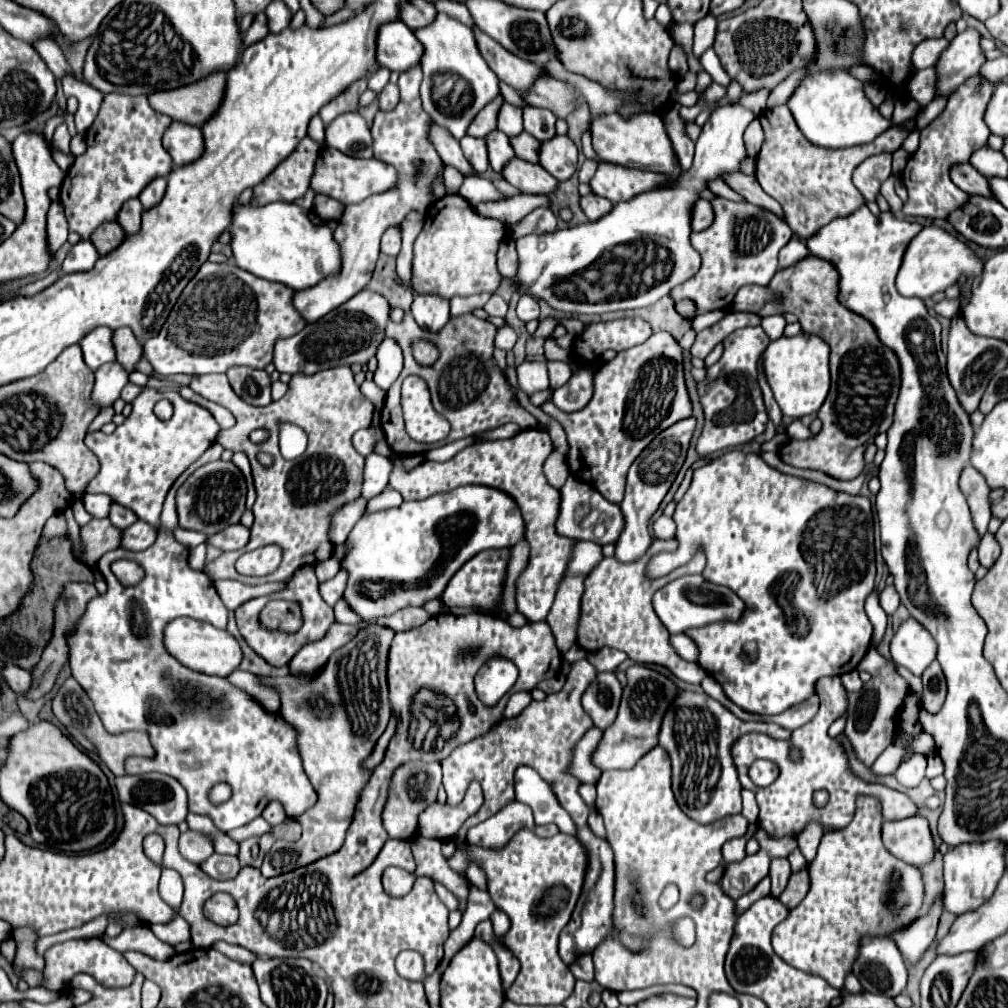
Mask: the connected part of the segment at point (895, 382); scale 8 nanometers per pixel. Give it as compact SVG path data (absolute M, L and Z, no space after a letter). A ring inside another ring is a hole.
M807 255L801 263L779 269L771 279L769 289L741 287L733 299L733 311L747 311L759 317L793 313L805 333L819 335L831 347L831 389L819 411L823 431L807 441L787 441L779 447L779 457L783 463L793 467L817 469L843 481L855 479L865 467L863 449L877 431L887 431L889 423L893 423L893 407L897 401L901 373L897 357L879 343L873 325L837 301L835 267L819 257ZM771 293L781 293L783 301L771 303Z

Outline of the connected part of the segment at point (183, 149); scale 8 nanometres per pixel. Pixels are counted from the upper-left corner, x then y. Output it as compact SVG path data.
M173 121L163 135L163 147L171 155L175 167L193 163L203 153L201 129L181 121Z

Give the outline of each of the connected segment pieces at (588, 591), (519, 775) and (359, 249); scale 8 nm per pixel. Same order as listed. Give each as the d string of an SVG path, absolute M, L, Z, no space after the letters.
M653 539L649 545L647 553L643 559L635 563L619 563L615 557L603 557L599 565L591 569L591 573L585 579L585 591L581 597L581 617L579 617L579 627L577 631L577 644L587 652L599 650L599 647L611 647L625 651L629 659L641 665L661 665L667 667L677 679L687 681L687 683L701 683L705 677L705 671L697 667L697 663L689 663L681 659L675 649L669 643L669 631L661 627L661 621L657 619L651 599L653 593L665 585L669 579L677 579L685 573L701 573L705 567L705 553L697 551L695 557L675 569L673 573L661 577L661 579L647 579L645 577L645 565L647 561L659 553L659 551L675 551L677 549L677 539Z
M517 767L515 771L515 799L529 805L537 825L555 823L561 833L577 835L577 827L569 813L559 805L549 783L545 783L531 767Z
M411 67L409 71L403 71L399 75L399 89L401 89L401 101L393 111L377 111L371 133L373 133L373 151L375 157L383 163L389 163L397 167L399 183L393 191L371 195L369 199L361 201L359 205L347 205L343 217L339 219L337 229L333 231L333 239L337 241L341 249L341 271L335 275L329 275L321 279L321 283L297 291L293 297L295 309L309 321L317 321L329 311L337 309L345 301L349 301L353 295L357 295L365 285L371 281L371 273L375 269L377 257L379 257L379 241L381 235L393 227L399 225L409 211L427 211L435 197L431 195L431 181L435 179L437 171L443 169L443 161L433 149L433 145L427 139L431 119L425 115L421 107L419 97L419 85L421 85L421 67Z

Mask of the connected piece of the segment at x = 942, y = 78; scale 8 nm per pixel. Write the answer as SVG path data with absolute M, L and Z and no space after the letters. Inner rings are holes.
M975 29L959 33L935 63L935 97L949 95L969 75L975 75L981 69L983 61L985 59L979 47L979 33Z

